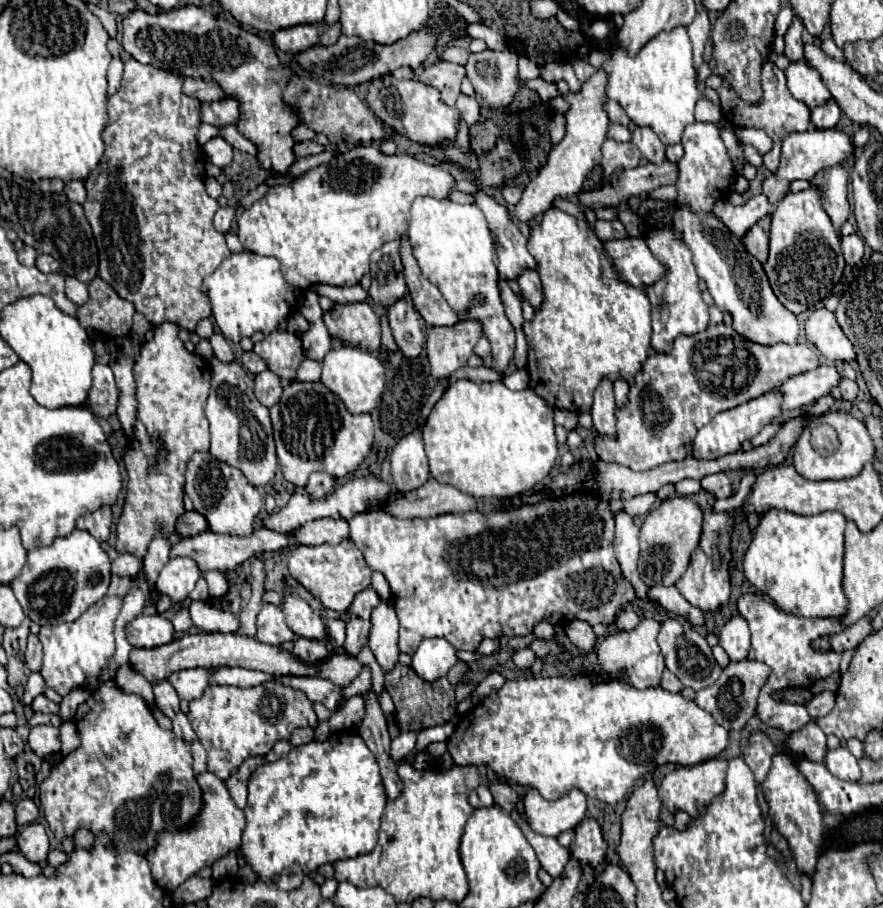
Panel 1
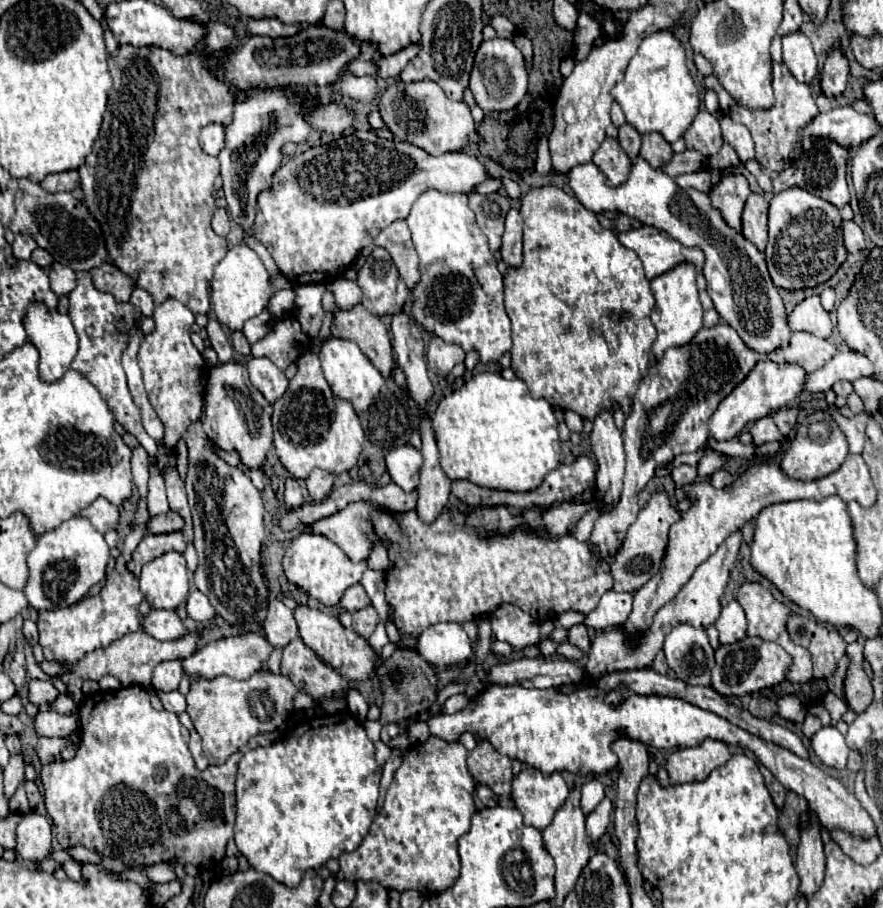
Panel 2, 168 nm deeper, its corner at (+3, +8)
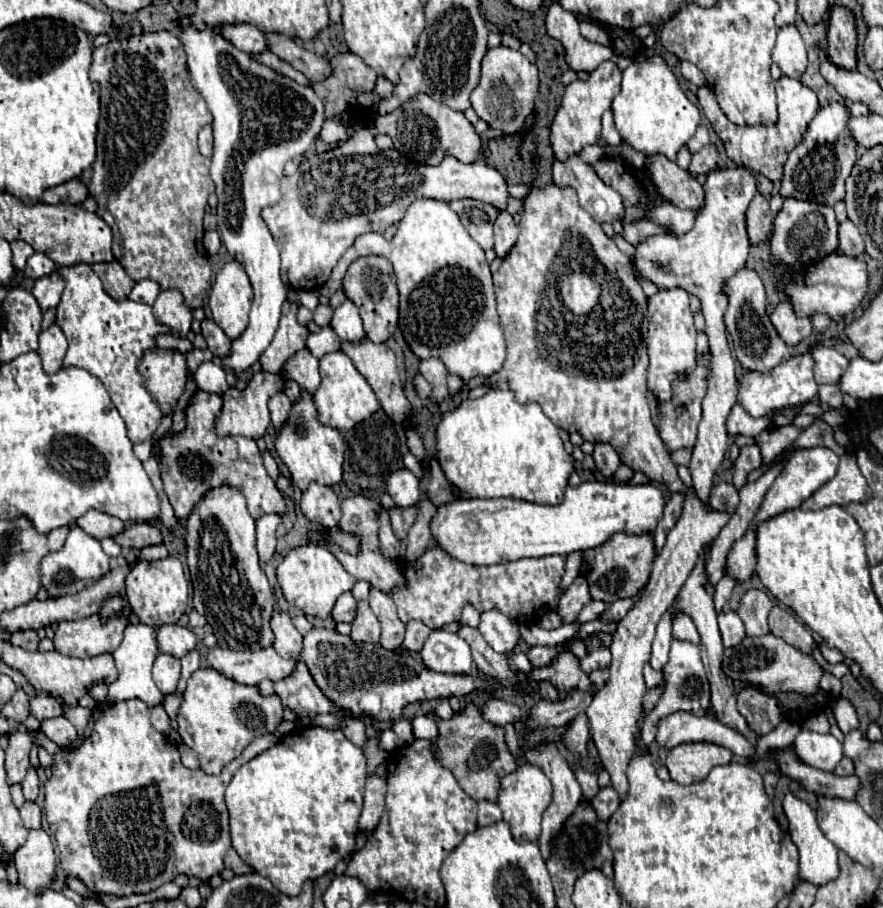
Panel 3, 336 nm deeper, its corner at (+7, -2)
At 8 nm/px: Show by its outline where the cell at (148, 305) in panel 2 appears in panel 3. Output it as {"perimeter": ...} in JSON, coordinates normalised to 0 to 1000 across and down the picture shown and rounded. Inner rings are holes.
{"perimeter":[[[157,308],[157,311],[153,311],[146,328],[151,328],[153,333],[173,335],[176,328],[180,326],[180,322],[182,322],[182,315],[176,308]]]}

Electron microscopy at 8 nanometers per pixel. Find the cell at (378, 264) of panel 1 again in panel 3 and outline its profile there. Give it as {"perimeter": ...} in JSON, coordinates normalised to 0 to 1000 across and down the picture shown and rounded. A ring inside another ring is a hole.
{"perimeter":[[[411,282],[400,286],[388,306],[388,322],[409,341],[416,372],[420,377],[438,377],[438,372],[445,370],[452,350],[452,322],[443,289],[434,282]]]}

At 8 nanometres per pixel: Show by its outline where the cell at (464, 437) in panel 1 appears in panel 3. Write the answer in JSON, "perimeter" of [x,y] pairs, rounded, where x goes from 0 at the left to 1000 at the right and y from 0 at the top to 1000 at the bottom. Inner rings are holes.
{"perimeter":[[[554,430],[549,436],[545,438],[538,438],[538,441],[527,441],[522,443],[522,447],[518,447],[513,454],[506,454],[497,469],[495,469],[495,507],[499,511],[499,518],[504,520],[504,526],[518,535],[529,548],[590,548],[590,551],[597,551],[597,553],[608,553],[608,555],[633,555],[638,551],[638,544],[640,544],[640,537],[642,537],[642,529],[649,520],[649,504],[640,498],[638,493],[638,485],[633,482],[633,474],[631,469],[615,456],[613,447],[608,443],[599,443],[599,445],[588,445],[581,436],[579,430]]]}

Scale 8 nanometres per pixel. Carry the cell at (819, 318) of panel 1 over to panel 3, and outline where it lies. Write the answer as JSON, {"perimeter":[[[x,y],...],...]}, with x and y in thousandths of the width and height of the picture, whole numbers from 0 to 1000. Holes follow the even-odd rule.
{"perimeter":[[[884,333],[871,346],[882,372],[891,381],[903,381],[907,374],[914,374],[921,368],[918,350],[898,350],[898,341],[894,341],[894,333]]]}

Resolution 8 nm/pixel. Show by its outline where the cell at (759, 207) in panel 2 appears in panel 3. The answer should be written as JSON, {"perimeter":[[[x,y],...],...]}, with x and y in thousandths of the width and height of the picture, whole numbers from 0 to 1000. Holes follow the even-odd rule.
{"perimeter":[[[857,214],[846,231],[846,256],[851,269],[866,267],[871,253],[875,249],[875,236],[871,229],[871,220],[864,214]]]}

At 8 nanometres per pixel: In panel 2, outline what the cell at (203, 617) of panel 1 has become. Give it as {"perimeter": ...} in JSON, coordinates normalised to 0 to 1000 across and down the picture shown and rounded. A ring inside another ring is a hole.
{"perimeter":[[[219,650],[214,654],[214,659],[212,659],[212,674],[223,685],[237,685],[246,676],[243,670],[239,667],[237,659],[230,652],[225,652],[225,650]]]}

